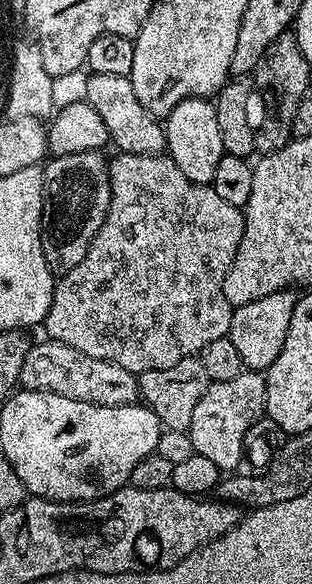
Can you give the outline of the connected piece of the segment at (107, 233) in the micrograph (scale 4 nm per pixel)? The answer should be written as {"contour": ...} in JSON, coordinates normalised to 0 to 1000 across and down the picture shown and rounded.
{"contour":[[[385,260],[372,267],[346,279],[359,334],[340,377],[314,390],[263,452],[189,471],[135,565],[170,586],[224,589],[224,596],[314,616],[353,616],[442,644],[638,608],[673,582],[728,574],[750,526],[718,505],[718,481],[763,418],[776,418],[782,363],[712,342],[679,317],[641,318],[596,308],[583,288],[522,262]]]}

